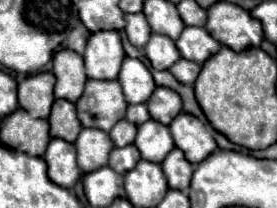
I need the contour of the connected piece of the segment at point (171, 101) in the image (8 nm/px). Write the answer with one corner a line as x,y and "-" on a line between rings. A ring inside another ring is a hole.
157,88
147,100
147,108
153,120
161,124
171,124
171,120
181,112
181,98
171,88

